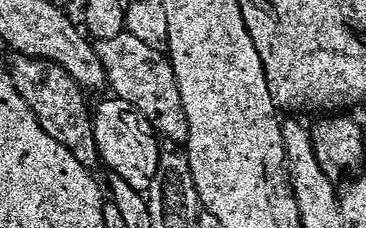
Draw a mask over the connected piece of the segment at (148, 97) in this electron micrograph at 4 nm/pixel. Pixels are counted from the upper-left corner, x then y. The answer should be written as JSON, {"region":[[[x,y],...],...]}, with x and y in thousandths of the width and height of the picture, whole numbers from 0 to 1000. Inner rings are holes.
{"region":[[[333,140],[320,167],[270,184],[268,228],[279,294],[295,333],[295,373],[325,439],[355,452],[415,539],[440,605],[511,623],[514,526],[503,500],[497,417],[486,399],[486,346],[470,307],[467,263],[429,202],[377,171],[355,140]]]}

